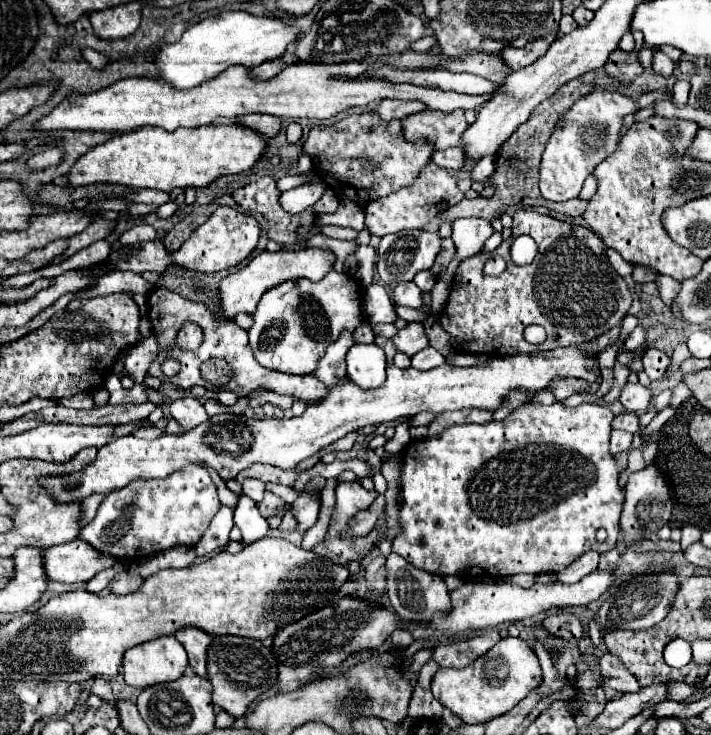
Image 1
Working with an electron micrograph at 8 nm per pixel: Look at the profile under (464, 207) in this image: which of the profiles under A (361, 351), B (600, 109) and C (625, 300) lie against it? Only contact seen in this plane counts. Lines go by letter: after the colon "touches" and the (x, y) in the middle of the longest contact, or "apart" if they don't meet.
A: apart
B: touches (543, 151)
C: touches (523, 207)

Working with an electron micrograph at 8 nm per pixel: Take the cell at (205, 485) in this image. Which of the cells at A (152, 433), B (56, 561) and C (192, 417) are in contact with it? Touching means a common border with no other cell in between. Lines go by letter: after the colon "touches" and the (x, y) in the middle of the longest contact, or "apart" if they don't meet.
A: apart
B: touches (96, 548)
C: apart

